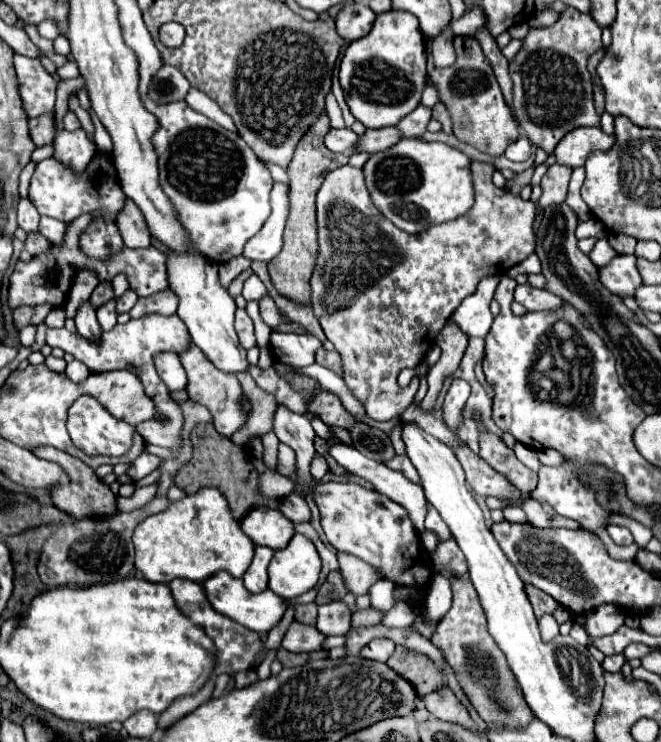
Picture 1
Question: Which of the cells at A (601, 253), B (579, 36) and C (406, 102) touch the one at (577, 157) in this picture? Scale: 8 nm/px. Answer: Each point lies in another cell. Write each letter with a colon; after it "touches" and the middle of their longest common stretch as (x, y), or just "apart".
A: apart
B: touches (573, 129)
C: apart

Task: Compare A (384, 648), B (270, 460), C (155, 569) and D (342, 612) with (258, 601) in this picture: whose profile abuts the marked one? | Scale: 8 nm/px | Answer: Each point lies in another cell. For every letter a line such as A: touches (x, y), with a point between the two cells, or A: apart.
A: apart
B: apart
C: touches (222, 571)
D: apart

